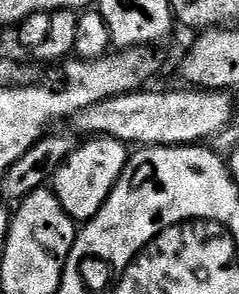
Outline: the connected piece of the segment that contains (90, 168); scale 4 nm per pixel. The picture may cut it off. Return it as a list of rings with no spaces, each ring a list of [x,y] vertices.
[[[93,137],[77,145],[72,153],[58,168],[54,179],[54,193],[62,208],[77,223],[86,224],[103,208],[112,189],[118,184],[122,172],[128,166],[130,150],[117,138]]]

